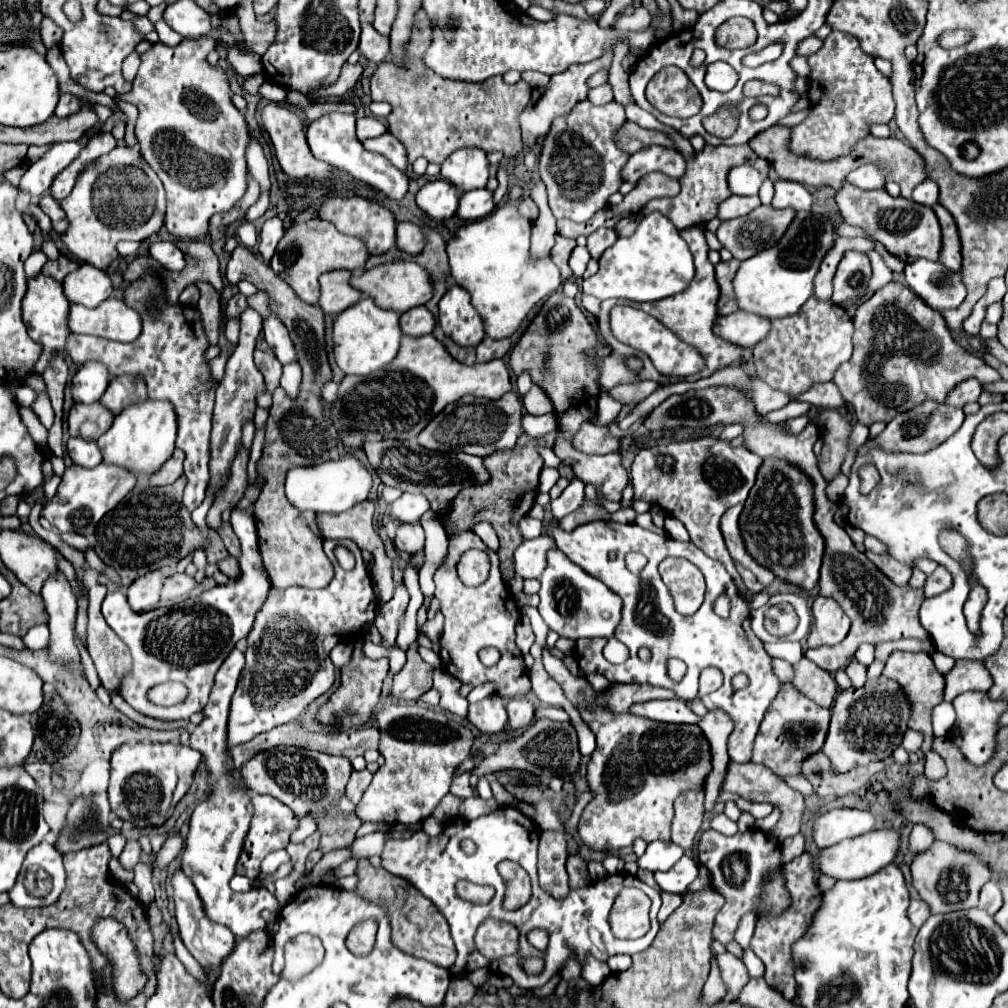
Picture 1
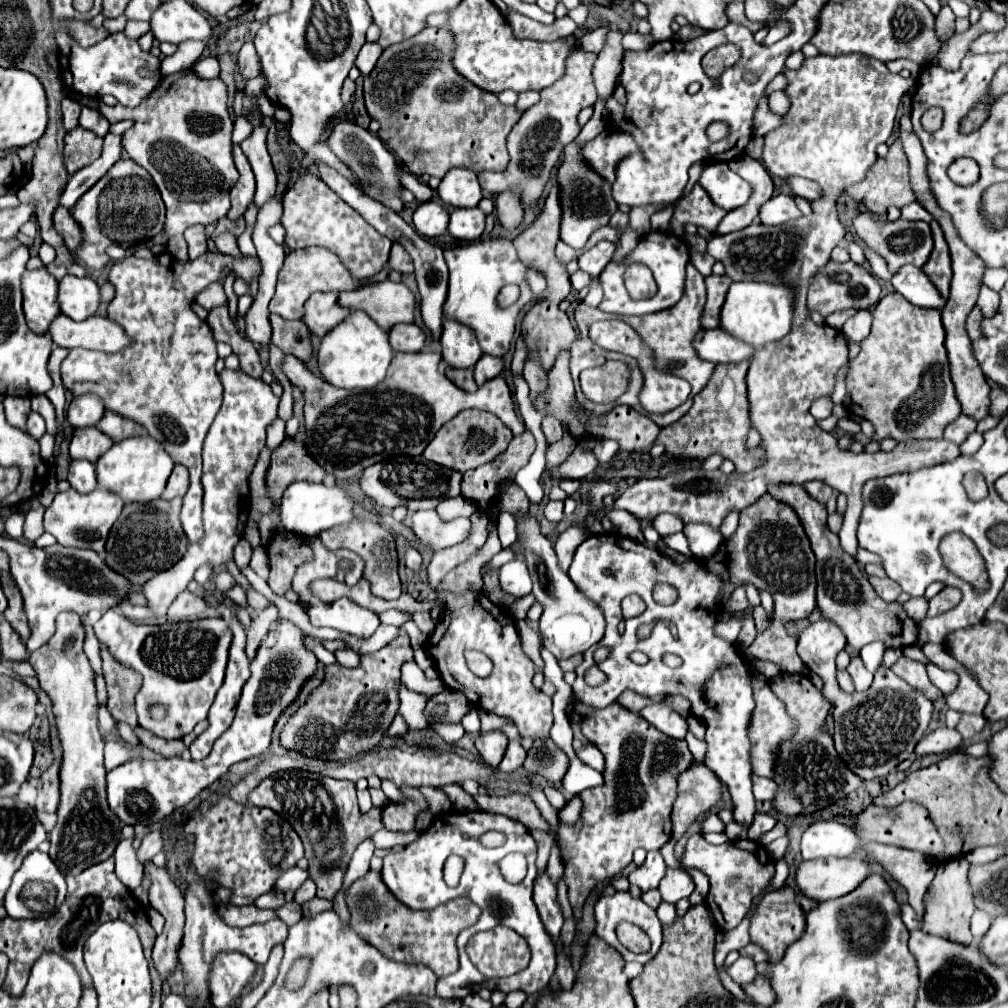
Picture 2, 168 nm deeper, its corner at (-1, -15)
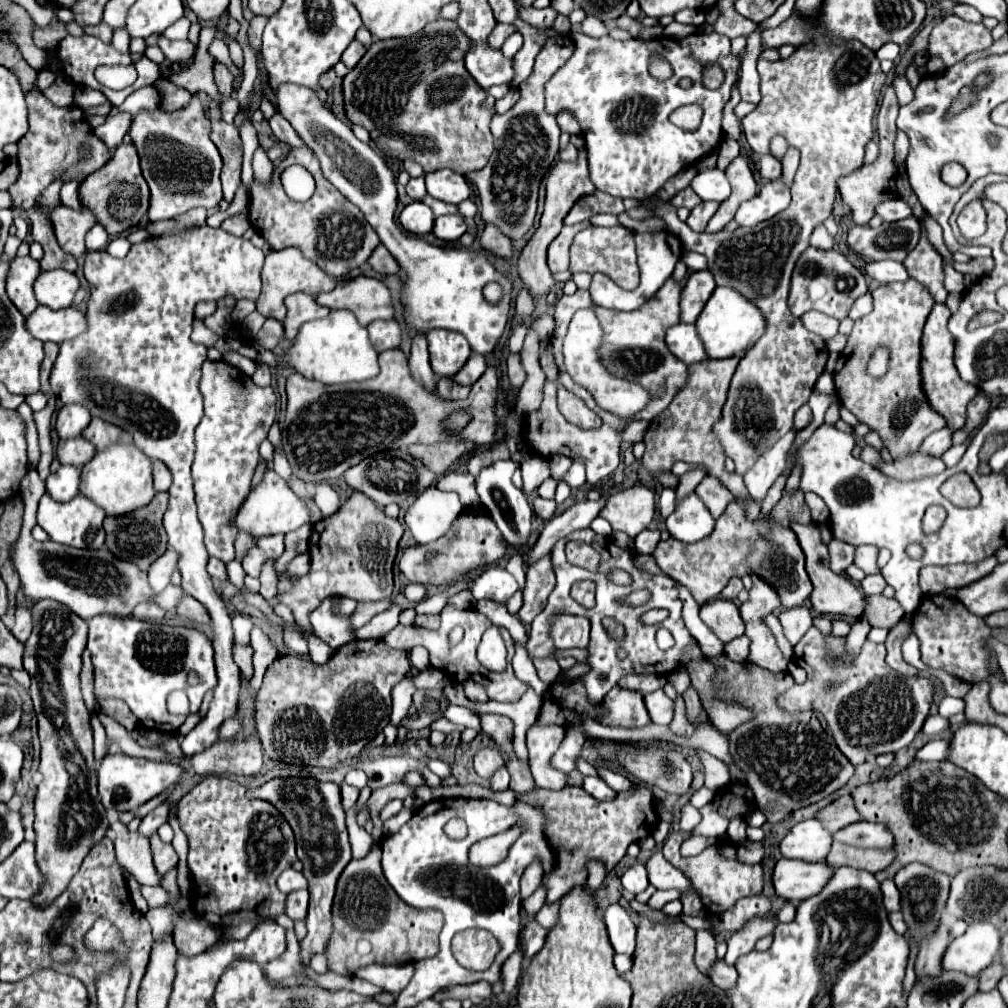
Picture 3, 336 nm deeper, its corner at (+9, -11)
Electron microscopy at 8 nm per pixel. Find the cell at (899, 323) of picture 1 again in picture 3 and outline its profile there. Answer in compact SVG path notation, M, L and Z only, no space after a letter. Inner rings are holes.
M913 278L905 284L879 286L871 294L875 308L855 322L833 372L835 394L841 406L881 436L895 458L917 450L931 432L945 426L945 418L929 408L929 400L921 388L921 332L935 300ZM879 346L889 348L889 370L885 376L873 378L865 372L865 366Z

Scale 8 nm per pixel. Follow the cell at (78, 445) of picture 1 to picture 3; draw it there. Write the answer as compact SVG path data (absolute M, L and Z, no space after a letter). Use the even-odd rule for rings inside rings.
M61 466L55 474L51 474L45 480L47 494L51 494L59 502L67 502L67 500L71 500L73 496L79 494L79 480L81 480L79 468Z

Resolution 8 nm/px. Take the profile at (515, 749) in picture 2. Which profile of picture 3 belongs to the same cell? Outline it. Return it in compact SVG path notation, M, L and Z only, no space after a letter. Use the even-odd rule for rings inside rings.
M501 766L491 776L491 790L507 790L507 788L509 788L509 772L507 772L507 766Z

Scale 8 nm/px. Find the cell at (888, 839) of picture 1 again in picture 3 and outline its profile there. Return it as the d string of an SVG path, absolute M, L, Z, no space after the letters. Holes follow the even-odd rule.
M781 858L773 870L773 886L779 898L801 902L819 894L831 880L835 868L827 862L805 862Z

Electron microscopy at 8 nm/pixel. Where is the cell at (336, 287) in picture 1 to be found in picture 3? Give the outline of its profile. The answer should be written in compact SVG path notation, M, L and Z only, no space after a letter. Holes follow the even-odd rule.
M297 292L285 298L285 306L287 306L287 318L283 322L285 326L285 336L289 340L293 340L301 328L301 324L309 322L309 320L317 320L317 318L325 318L331 310L325 306L319 306L313 294L305 294L305 292Z

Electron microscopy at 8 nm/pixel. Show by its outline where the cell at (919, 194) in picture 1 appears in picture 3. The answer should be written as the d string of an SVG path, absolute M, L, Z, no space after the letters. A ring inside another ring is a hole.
M889 200L877 206L875 210L885 222L895 222L895 220L903 220L911 216L911 208L909 204L905 204L903 200Z

